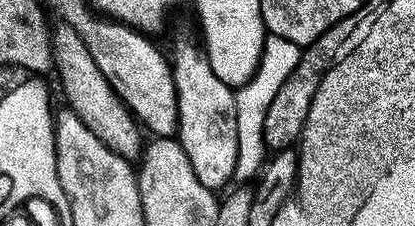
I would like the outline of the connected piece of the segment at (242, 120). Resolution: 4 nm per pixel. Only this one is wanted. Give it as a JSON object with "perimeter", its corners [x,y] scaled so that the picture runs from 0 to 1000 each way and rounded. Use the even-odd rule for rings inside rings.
{"perimeter":[[[643,159],[631,221],[631,257],[622,265],[622,310],[605,332],[598,372],[571,398],[569,580],[573,584],[573,681],[569,686],[569,748],[564,757],[566,805],[598,810],[593,801],[612,779],[612,788],[619,788],[634,761],[636,699],[631,704],[631,690],[639,686],[641,695],[646,677],[631,611],[636,509],[646,491],[646,456],[655,456],[665,403],[675,403],[684,350],[694,350],[694,332],[704,332],[725,239],[728,217],[713,190],[704,190],[694,173]]]}

